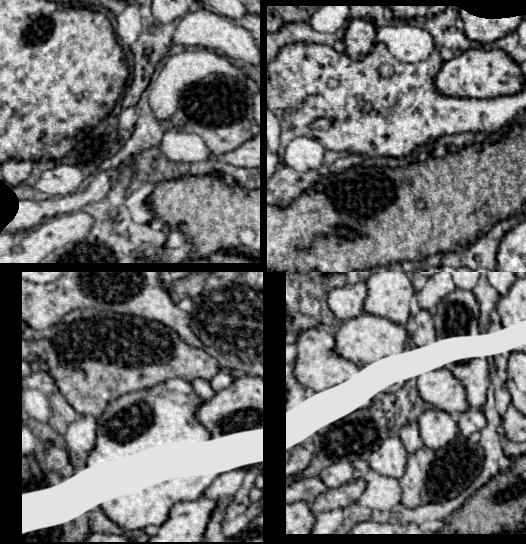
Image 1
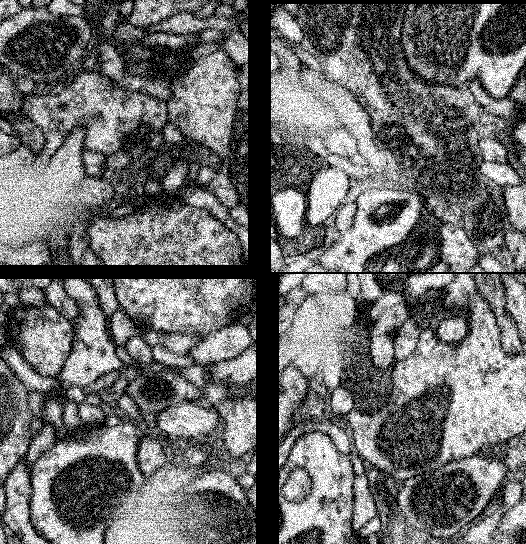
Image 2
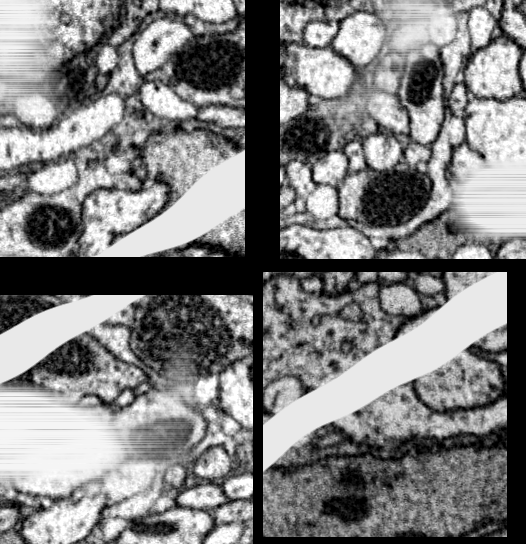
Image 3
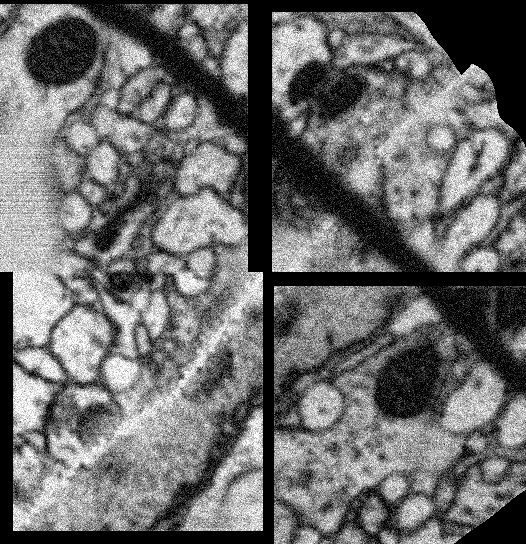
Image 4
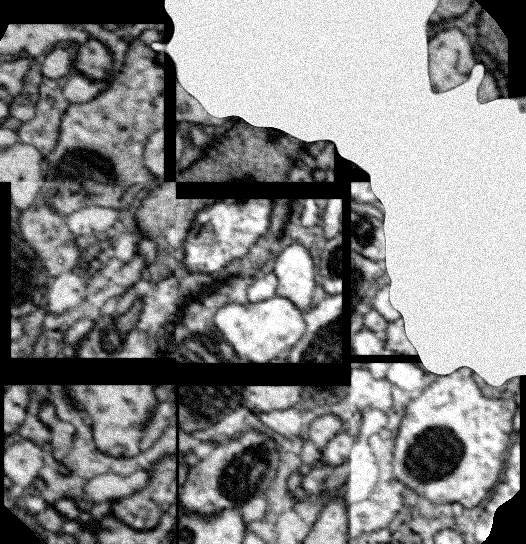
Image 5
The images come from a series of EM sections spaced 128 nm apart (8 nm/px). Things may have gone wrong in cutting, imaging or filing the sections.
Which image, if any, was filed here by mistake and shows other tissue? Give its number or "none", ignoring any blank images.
2

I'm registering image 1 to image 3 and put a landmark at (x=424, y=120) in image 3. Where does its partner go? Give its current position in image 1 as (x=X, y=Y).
(x=467, y=388)

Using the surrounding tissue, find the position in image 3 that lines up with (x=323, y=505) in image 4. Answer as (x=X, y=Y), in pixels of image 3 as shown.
(x=363, y=311)

